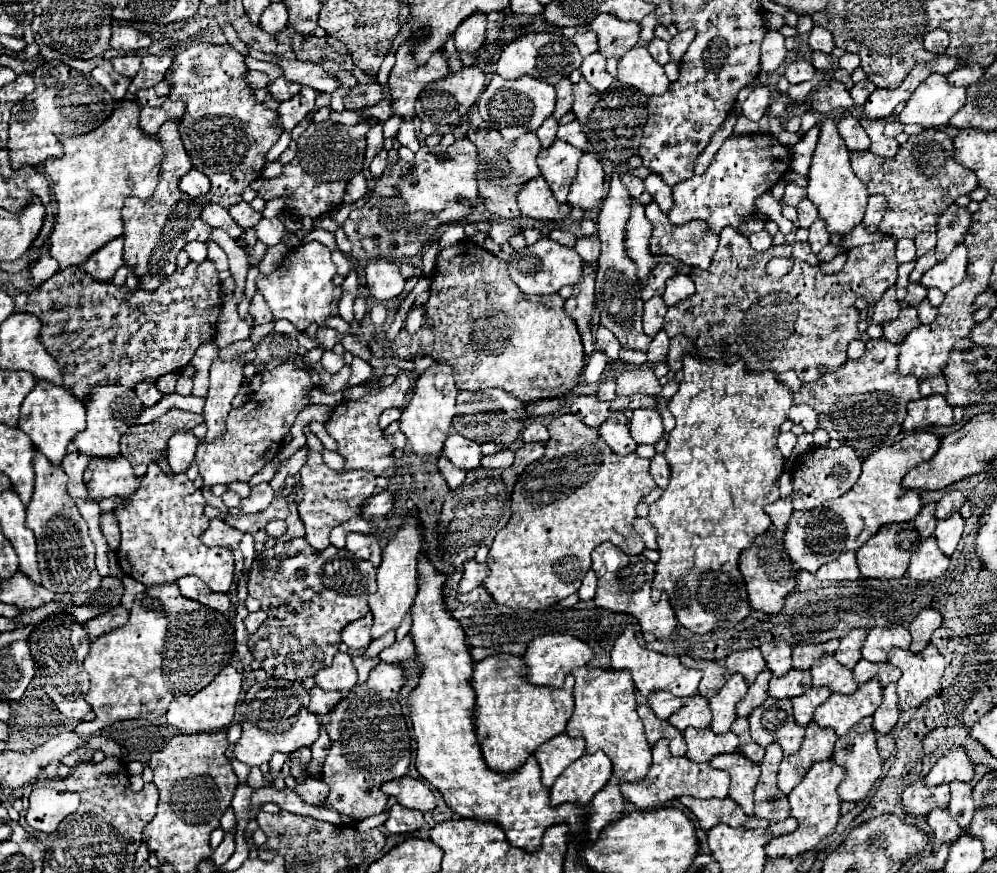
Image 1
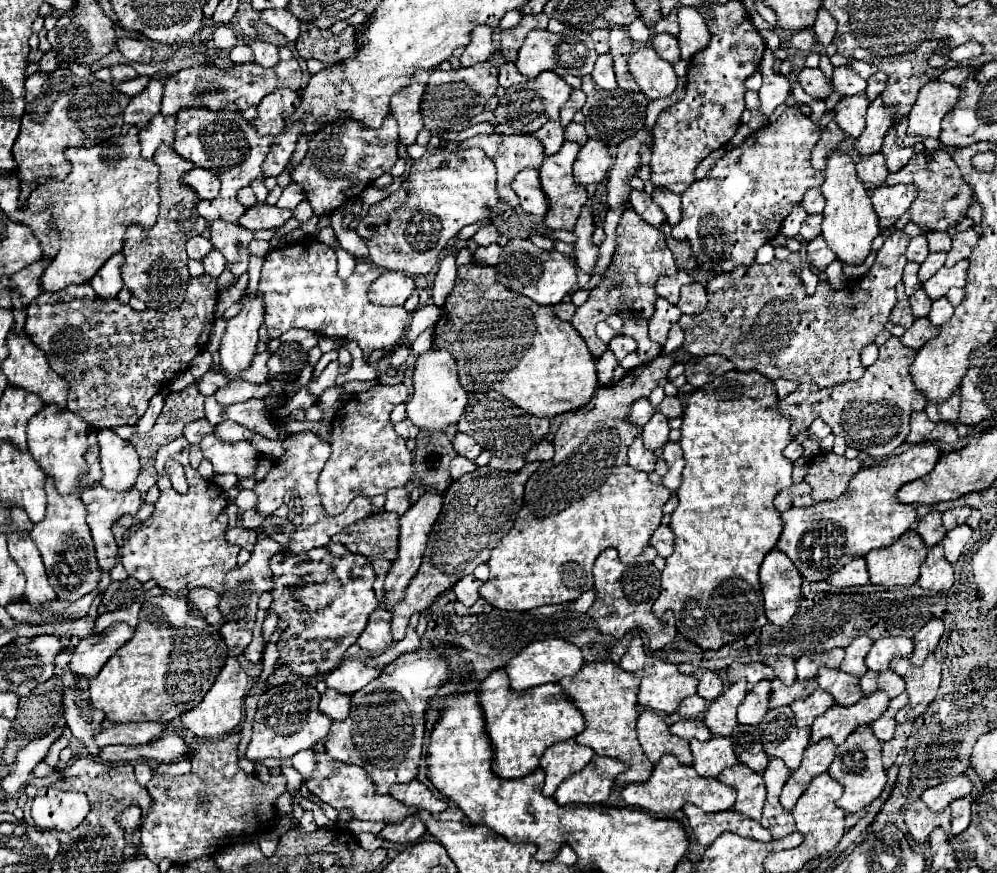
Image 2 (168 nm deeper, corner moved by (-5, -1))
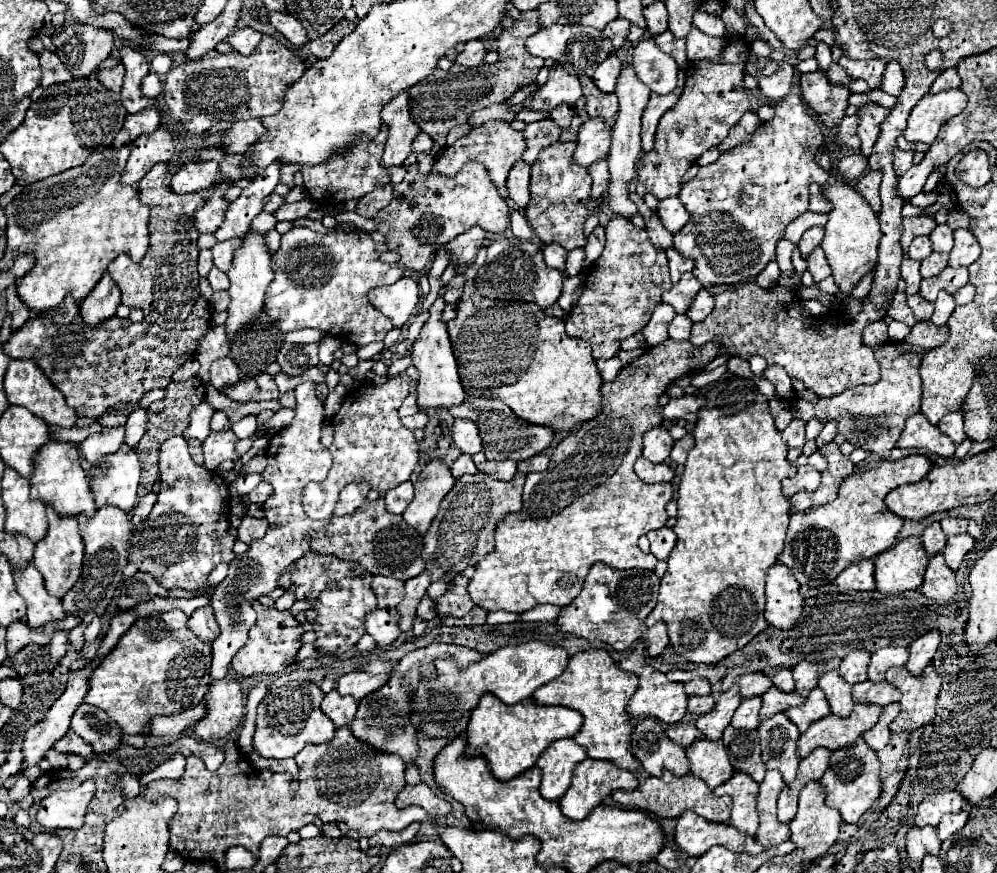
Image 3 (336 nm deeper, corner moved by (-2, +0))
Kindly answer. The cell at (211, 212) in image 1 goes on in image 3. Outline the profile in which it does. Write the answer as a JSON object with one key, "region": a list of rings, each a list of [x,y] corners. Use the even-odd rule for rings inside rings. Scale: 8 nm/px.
{"region":[[[232,238],[232,240],[226,240],[226,242],[218,242],[214,248],[212,248],[212,256],[214,256],[214,266],[220,268],[222,272],[228,272],[230,264],[232,264],[232,254],[234,254],[234,248],[240,244],[240,238]]]}

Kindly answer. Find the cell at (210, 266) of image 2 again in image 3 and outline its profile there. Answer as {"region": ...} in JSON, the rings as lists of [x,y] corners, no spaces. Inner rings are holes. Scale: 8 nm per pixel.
{"region":[[[212,268],[210,270],[210,276],[208,276],[208,282],[214,290],[228,290],[230,288],[230,280],[224,272],[220,272],[218,268]]]}

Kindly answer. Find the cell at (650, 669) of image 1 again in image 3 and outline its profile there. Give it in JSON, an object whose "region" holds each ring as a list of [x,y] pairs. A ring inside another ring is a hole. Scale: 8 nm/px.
{"region":[[[639,643],[632,654],[628,654],[626,658],[622,658],[618,662],[618,666],[622,670],[630,670],[640,678],[640,686],[634,692],[630,704],[628,704],[628,714],[632,718],[656,718],[664,724],[676,724],[684,718],[686,714],[686,704],[688,704],[688,696],[684,694],[684,684],[678,682],[668,682],[666,674],[654,670],[650,664],[646,664],[645,645]]]}

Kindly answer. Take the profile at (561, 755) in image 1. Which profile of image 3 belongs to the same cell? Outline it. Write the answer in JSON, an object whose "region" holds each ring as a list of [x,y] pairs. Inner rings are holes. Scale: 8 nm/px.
{"region":[[[572,738],[552,742],[538,758],[538,768],[542,770],[540,794],[546,800],[558,800],[568,790],[572,770],[578,762],[586,758],[586,750],[578,746]]]}

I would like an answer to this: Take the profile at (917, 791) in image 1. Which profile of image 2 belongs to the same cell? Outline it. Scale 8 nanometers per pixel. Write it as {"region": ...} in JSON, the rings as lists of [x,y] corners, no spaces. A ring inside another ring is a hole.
{"region":[[[917,799],[907,811],[905,811],[905,825],[911,833],[911,837],[917,843],[927,841],[929,833],[939,825],[945,831],[949,831],[949,823],[951,823],[951,809],[947,807],[943,813],[931,813],[927,809],[927,805],[923,805],[921,799]]]}

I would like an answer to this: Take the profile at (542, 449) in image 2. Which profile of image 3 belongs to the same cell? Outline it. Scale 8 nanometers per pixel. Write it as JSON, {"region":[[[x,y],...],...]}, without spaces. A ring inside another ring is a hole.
{"region":[[[538,454],[538,456],[532,456],[530,460],[524,460],[524,462],[518,462],[518,470],[524,472],[524,474],[530,474],[530,472],[544,472],[548,468],[548,462],[550,458],[546,454]]]}

